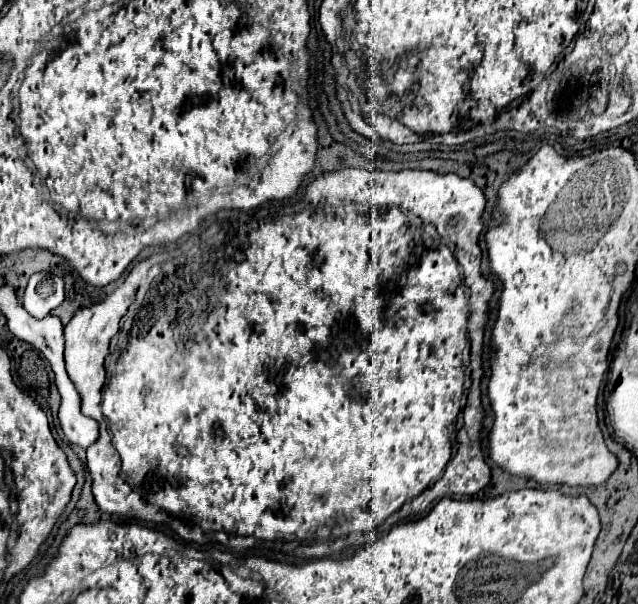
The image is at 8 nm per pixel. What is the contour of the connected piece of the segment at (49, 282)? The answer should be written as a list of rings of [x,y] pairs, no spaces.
[[[34,273],[28,281],[28,287],[24,291],[22,305],[32,317],[46,317],[52,309],[56,309],[64,301],[64,281],[50,273]]]

